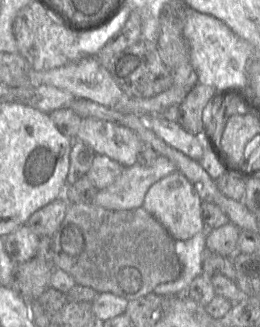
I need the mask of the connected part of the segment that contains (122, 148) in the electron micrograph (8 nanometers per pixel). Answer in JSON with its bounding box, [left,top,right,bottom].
[76,117,144,167]

